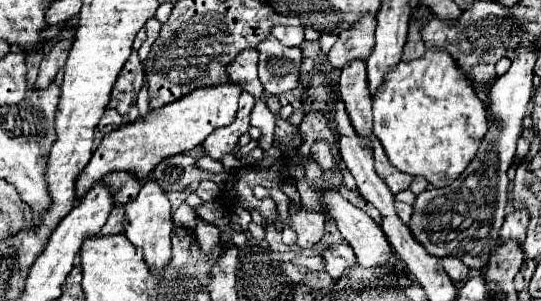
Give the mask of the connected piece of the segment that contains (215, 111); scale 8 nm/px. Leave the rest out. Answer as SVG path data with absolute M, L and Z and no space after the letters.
M238 84L198 88L178 102L172 102L158 110L150 110L144 118L138 118L136 122L124 122L118 130L114 130L112 134L102 138L100 148L96 148L86 170L76 180L78 198L82 198L84 192L88 188L92 188L98 180L102 180L108 172L130 170L138 178L144 178L164 158L192 150L194 146L202 144L206 140L206 136L212 134L216 128L232 124L236 110L238 110L240 92L242 92L242 88Z

